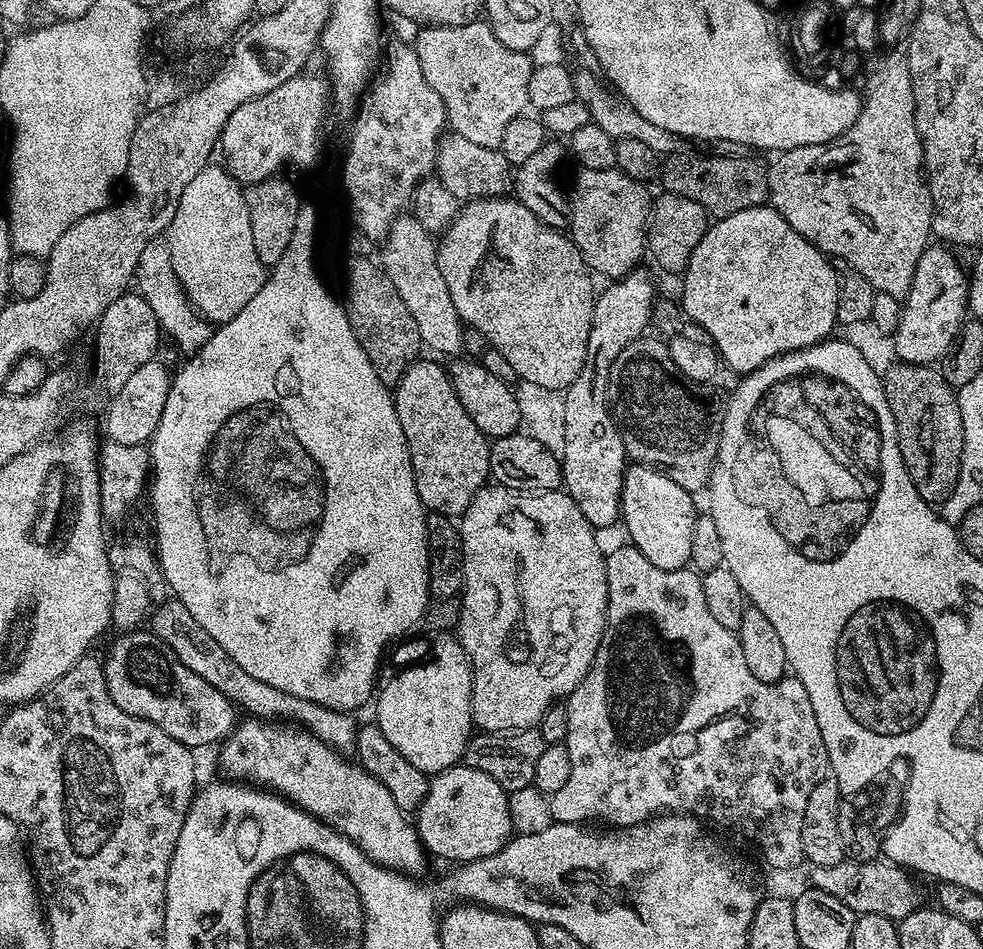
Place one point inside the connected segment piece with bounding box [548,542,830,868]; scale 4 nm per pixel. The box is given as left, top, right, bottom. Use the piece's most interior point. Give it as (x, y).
(669, 720)

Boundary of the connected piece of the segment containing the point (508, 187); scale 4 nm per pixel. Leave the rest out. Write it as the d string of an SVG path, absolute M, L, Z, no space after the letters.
M454 131L440 137L440 144L436 148L434 176L460 202L507 196L514 188L514 165L499 148L478 146L478 142L470 142L470 138L462 138L462 134Z

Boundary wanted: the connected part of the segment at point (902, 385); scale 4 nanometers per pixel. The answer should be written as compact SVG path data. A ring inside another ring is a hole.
M893 363L888 373L883 373L884 393L896 423L896 437L902 454L902 462L908 467L910 478L925 502L933 506L943 504L944 499L954 490L962 466L964 445L964 409L957 389L947 384L941 369L926 364Z

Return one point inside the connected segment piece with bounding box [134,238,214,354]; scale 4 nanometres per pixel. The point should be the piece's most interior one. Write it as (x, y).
(159, 285)

